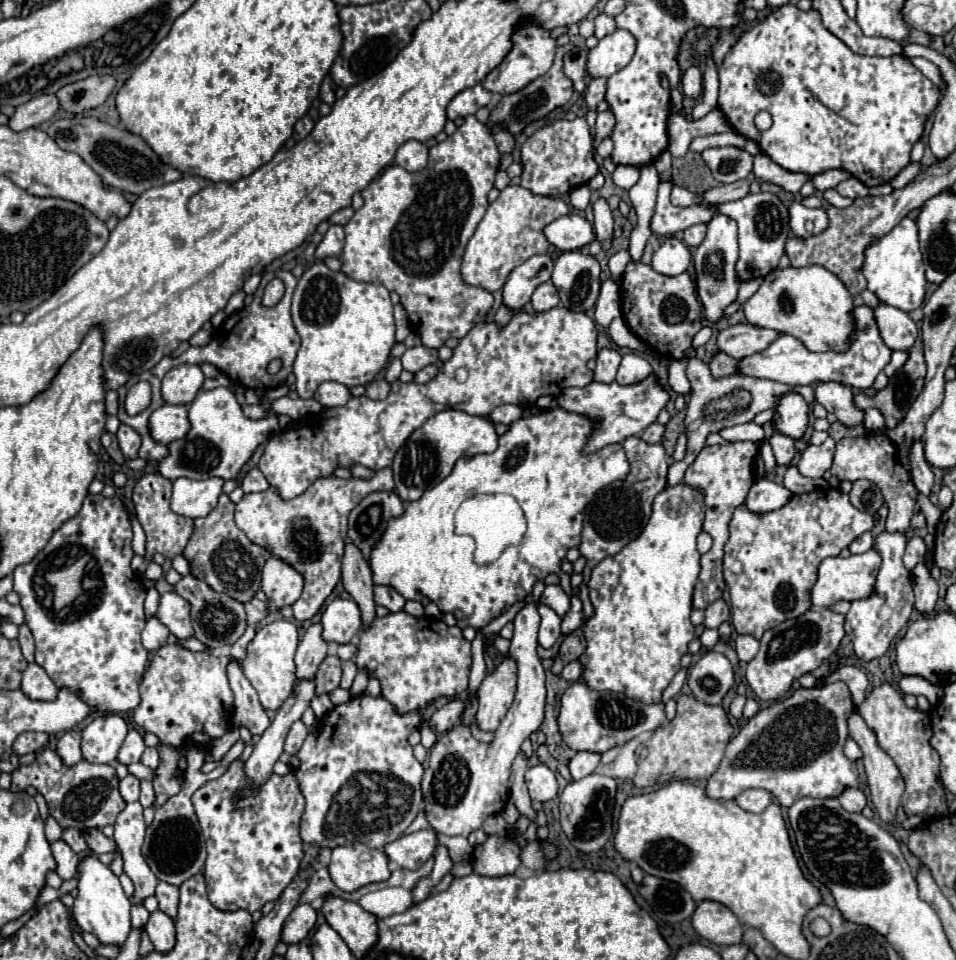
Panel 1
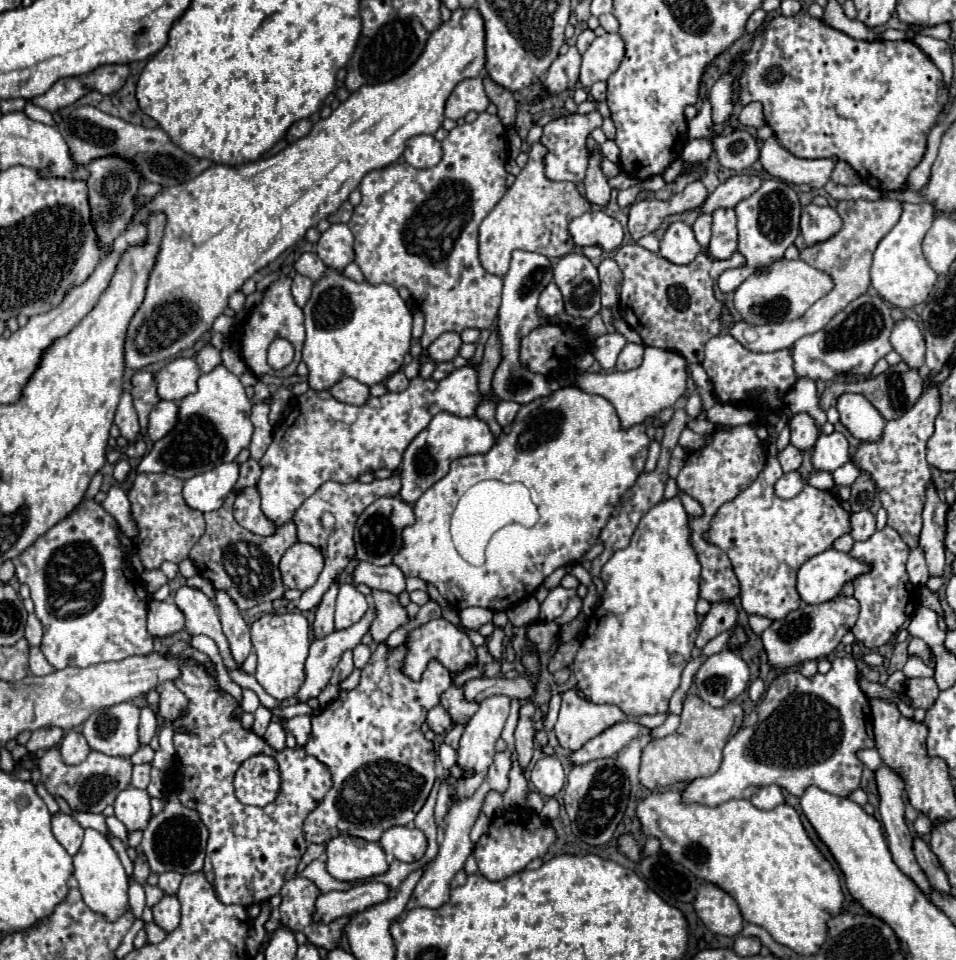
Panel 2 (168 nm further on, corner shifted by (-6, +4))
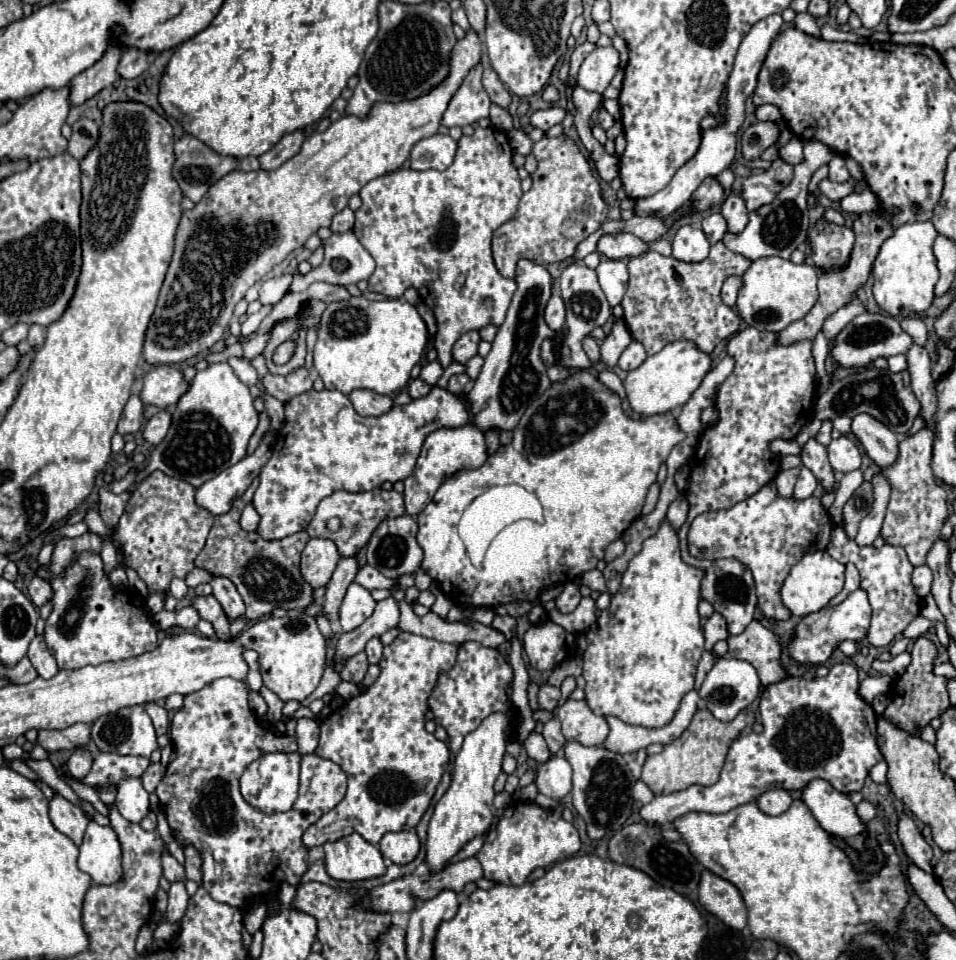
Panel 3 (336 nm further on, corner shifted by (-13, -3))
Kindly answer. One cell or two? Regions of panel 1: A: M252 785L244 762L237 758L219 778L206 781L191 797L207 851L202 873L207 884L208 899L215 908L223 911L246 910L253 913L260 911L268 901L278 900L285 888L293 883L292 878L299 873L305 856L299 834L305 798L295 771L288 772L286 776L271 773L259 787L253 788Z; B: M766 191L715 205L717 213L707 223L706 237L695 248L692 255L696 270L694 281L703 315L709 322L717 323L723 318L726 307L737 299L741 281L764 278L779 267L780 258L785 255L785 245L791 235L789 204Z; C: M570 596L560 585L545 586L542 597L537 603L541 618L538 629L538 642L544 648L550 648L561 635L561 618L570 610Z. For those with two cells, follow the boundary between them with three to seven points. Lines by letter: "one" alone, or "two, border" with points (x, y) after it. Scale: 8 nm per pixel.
A: one
B: two, border (717, 213), (727, 215), (736, 223), (738, 254), (734, 264), (734, 273), (741, 280)
C: two, border (539, 603), (545, 603), (560, 619)

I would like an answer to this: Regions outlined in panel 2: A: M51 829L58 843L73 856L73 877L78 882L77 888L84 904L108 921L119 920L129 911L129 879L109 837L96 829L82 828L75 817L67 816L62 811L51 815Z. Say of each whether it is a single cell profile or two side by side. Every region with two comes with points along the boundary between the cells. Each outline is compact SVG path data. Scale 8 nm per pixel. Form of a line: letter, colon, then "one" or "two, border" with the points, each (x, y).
A: two, border (85, 829), (83, 838), (80, 841), (80, 847), (75, 856)

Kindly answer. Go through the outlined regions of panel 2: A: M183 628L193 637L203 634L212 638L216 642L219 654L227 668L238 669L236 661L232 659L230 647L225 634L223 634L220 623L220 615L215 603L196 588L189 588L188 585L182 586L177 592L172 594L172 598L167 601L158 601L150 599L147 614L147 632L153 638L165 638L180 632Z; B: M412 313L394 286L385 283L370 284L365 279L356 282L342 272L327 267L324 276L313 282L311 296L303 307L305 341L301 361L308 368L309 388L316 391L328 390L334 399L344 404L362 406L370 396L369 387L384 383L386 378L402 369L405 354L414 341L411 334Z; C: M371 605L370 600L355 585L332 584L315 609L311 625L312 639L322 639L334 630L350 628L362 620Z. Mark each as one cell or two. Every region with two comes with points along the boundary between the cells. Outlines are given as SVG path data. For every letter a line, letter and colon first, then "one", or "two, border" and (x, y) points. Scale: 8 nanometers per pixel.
A: two, border (171, 598), (184, 618), (185, 627)
B: two, border (369, 386), (357, 379), (346, 376), (336, 381), (327, 389)
C: two, border (339, 586), (334, 603), (335, 628)

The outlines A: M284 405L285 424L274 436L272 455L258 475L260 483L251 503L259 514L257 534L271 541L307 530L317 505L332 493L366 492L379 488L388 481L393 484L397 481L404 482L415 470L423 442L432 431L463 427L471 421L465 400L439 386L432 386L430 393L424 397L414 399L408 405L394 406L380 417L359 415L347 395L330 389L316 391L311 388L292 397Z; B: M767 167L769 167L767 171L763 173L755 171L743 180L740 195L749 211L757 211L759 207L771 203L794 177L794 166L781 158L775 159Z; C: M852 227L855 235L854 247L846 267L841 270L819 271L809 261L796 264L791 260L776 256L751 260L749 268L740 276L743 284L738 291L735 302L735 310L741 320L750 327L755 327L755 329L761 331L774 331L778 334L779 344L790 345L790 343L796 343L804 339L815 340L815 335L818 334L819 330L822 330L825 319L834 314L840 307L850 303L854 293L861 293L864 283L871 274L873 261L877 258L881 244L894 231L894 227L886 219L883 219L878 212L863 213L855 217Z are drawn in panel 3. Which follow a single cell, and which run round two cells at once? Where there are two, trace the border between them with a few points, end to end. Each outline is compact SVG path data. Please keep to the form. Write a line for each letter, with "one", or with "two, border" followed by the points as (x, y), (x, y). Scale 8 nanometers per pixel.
A: one
B: one
C: two, border (819, 271), (816, 301), (801, 318), (788, 324), (778, 334)

